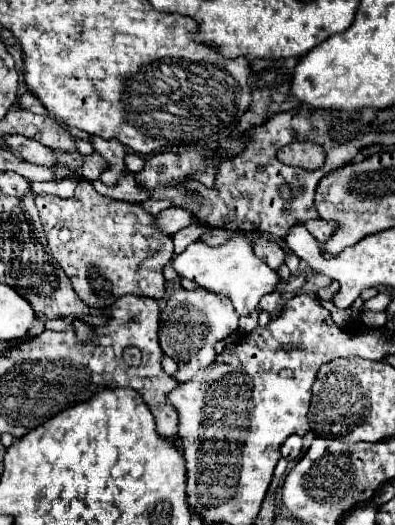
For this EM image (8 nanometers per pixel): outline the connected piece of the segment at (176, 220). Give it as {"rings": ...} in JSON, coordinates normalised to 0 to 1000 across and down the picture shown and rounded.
{"rings":[[[438,392],[438,396],[423,396],[423,400],[413,400],[413,404],[397,408],[392,430],[408,434],[408,438],[418,438],[423,446],[443,446],[443,442],[453,442],[458,434],[473,434],[478,427],[489,427],[489,419],[494,419],[494,415],[489,415],[484,404]]]}

